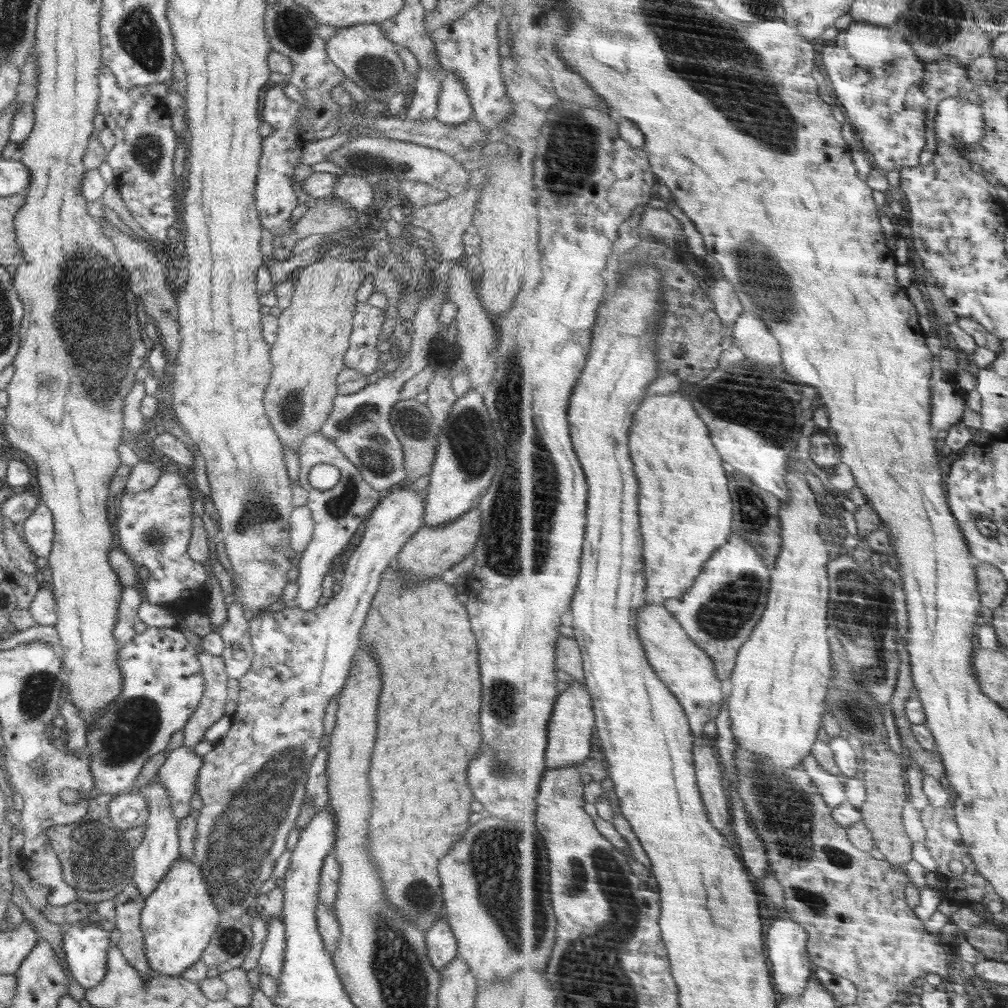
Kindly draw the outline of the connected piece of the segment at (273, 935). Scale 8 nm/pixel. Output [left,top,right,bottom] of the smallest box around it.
[259,917,286,984]

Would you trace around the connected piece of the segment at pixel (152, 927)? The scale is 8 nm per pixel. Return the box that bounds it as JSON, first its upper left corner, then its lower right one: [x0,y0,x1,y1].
[141,857,221,978]

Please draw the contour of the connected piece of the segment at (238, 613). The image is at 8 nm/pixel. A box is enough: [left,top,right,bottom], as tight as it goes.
[218,600,254,678]

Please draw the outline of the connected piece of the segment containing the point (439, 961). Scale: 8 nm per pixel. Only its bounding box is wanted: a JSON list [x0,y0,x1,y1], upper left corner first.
[425,919,459,972]

